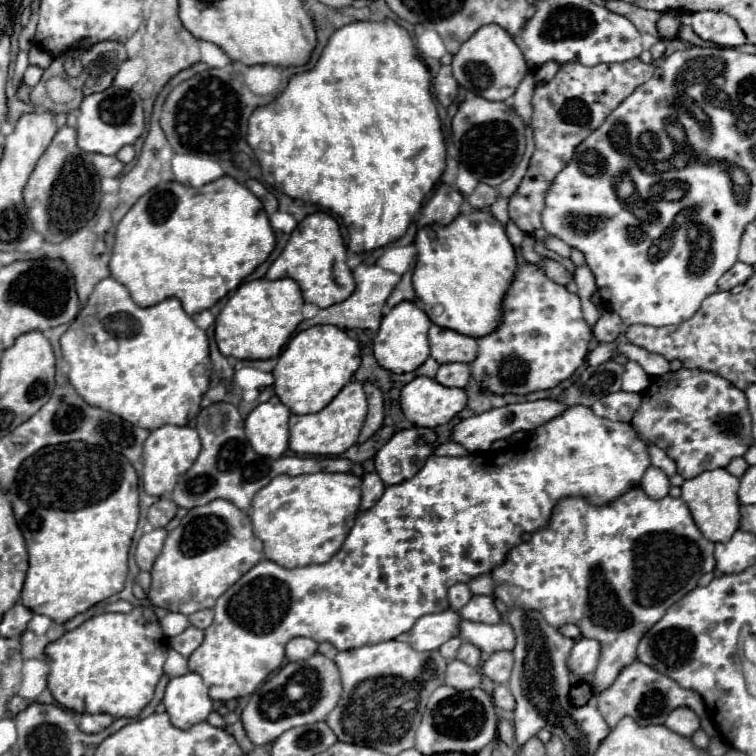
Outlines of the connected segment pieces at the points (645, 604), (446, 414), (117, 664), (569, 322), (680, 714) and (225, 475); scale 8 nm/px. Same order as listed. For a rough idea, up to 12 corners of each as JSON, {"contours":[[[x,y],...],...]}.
{"contours":[[[562,498],[490,576],[600,642],[596,694],[712,572],[680,498]],[[426,376],[400,394],[406,420],[448,424],[466,406],[464,390]],[[152,606],[46,646],[68,710],[136,718],[166,652]],[[516,268],[476,338],[480,390],[556,388],[588,356],[578,294]],[[672,710],[666,726],[690,738],[700,728],[694,710]],[[237,407],[202,409],[194,466],[172,490],[186,510],[230,500],[248,510],[278,474],[350,472],[346,458],[266,458]]]}

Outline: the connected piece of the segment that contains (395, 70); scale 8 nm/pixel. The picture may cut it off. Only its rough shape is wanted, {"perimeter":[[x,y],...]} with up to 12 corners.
{"perimeter":[[394,20],[338,28],[248,122],[264,182],[398,240],[446,168]]}

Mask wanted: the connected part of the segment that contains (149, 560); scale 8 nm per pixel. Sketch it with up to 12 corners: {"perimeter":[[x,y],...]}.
{"perimeter":[[154,528],[136,546],[136,564],[150,572],[166,530]]}

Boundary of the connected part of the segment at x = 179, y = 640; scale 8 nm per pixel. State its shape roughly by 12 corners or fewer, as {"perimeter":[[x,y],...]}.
{"perimeter":[[188,626],[170,638],[170,646],[188,658],[202,644],[204,632]]}

